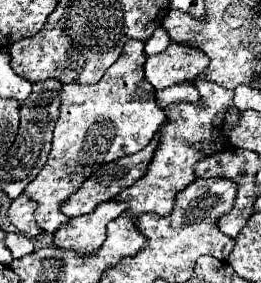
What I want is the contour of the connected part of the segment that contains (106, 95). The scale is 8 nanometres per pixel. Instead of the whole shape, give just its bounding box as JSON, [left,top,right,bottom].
[24,40,166,234]

